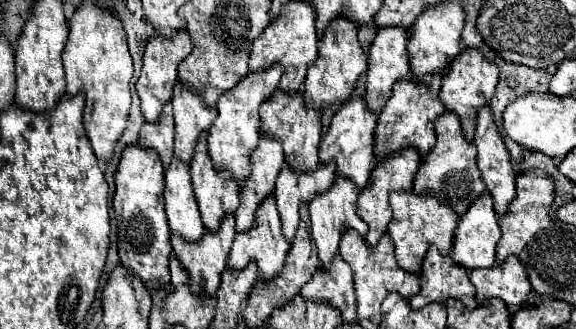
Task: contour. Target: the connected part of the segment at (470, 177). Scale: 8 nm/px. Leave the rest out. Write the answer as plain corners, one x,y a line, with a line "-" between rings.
445,111
437,119
435,131
437,131
437,143
429,151
429,155
421,161
415,181
413,181
413,191
415,195
431,195
439,199
439,203
449,205
461,217
465,215
467,207
471,207
473,201
479,199
479,195
485,191
485,183
481,181
481,173
475,165
477,151
473,143
465,141
457,115
449,111

